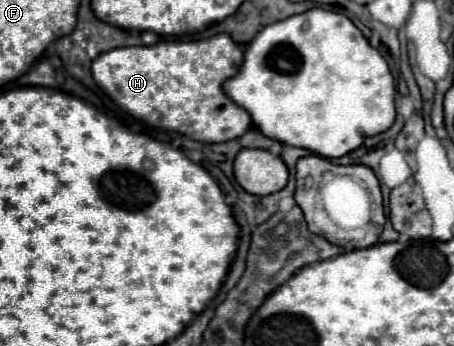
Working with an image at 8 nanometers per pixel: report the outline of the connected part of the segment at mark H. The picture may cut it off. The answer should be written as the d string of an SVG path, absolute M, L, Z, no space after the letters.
M220 33L210 39L200 41L160 41L150 47L122 47L98 55L92 61L92 75L98 87L126 113L166 131L182 133L194 141L202 143L224 143L242 137L252 127L252 117L246 109L240 109L222 89L222 83L234 77L244 63L244 53L240 45L232 41L230 35Z

